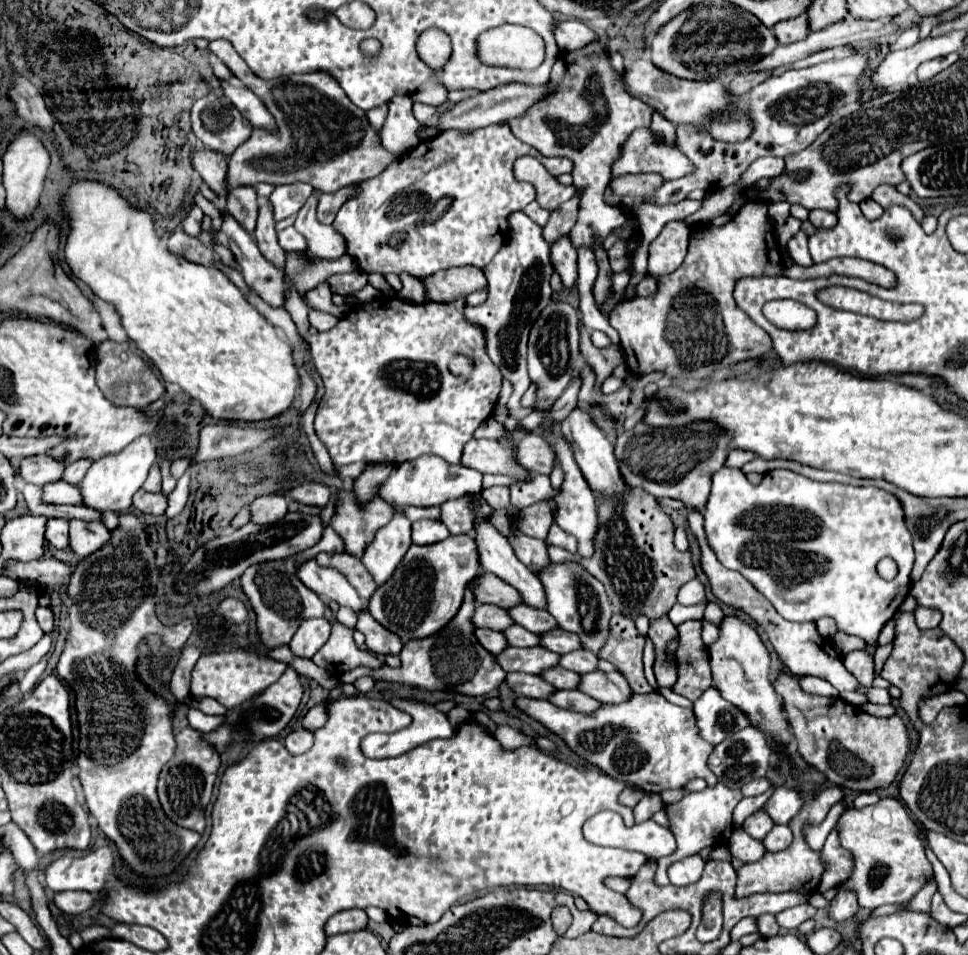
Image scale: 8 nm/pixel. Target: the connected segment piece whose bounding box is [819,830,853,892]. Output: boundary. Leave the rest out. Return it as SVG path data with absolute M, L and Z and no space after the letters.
M833 830L821 850L821 860L825 864L825 872L819 882L819 892L827 892L835 884L843 884L851 876L853 864L849 858L851 858L849 852L839 844L839 838Z

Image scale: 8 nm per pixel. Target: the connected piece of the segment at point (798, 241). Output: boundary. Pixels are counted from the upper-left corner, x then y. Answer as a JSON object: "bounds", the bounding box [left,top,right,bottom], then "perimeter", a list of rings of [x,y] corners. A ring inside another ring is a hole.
{"bounds":[787,230,813,266],"perimeter":[[[799,230],[799,234],[795,234],[789,244],[787,244],[787,250],[793,258],[795,264],[801,264],[801,266],[813,266],[813,260],[811,260],[811,254],[809,254],[809,248],[807,248],[807,242],[809,242],[809,236]]]}

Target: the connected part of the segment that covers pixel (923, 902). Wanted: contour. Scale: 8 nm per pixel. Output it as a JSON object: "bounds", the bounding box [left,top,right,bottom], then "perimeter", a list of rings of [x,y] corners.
{"bounds":[907,882,937,910],"perimeter":[[[929,882],[929,884],[919,892],[919,896],[915,896],[915,898],[909,900],[907,910],[929,910],[929,906],[931,906],[931,896],[935,894],[935,890],[937,890],[937,884],[935,884],[935,882]]]}

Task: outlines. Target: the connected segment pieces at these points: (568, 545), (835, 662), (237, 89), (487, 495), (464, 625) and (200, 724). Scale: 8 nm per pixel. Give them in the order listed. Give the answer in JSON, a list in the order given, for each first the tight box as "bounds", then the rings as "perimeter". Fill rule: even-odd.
[{"bounds":[547,524,577,554],"perimeter":[[[557,524],[551,526],[549,530],[549,536],[547,536],[547,542],[555,544],[555,546],[561,546],[565,550],[569,550],[571,554],[575,554],[577,550],[577,542],[575,542],[575,536],[569,536],[565,530],[561,530]]]},{"bounds":[689,510,861,692],"perimeter":[[[689,510],[689,528],[691,528],[691,532],[695,534],[695,538],[697,538],[699,546],[701,546],[701,566],[703,566],[703,572],[707,574],[709,582],[711,582],[713,594],[715,594],[721,602],[725,602],[725,604],[743,608],[753,620],[759,622],[759,626],[767,632],[769,642],[771,642],[773,648],[777,650],[779,658],[785,662],[787,670],[789,670],[793,676],[817,676],[817,678],[823,678],[823,680],[827,680],[833,688],[837,688],[839,692],[843,692],[843,690],[859,690],[859,688],[861,688],[861,686],[857,684],[857,680],[855,680],[855,678],[847,672],[847,668],[843,666],[841,656],[837,654],[837,650],[835,650],[835,646],[831,644],[831,640],[819,636],[815,622],[799,624],[799,622],[789,622],[789,620],[785,620],[785,618],[779,616],[779,612],[771,606],[771,602],[767,602],[767,598],[763,598],[763,594],[759,594],[759,590],[755,590],[755,586],[751,586],[751,582],[747,582],[739,572],[727,570],[727,568],[717,560],[715,552],[711,550],[711,546],[709,546],[709,542],[707,542],[707,536],[705,536],[705,530],[703,530],[703,514],[701,514],[699,510]]]},{"bounds":[221,80,275,130],"perimeter":[[[221,80],[223,94],[231,100],[231,104],[255,126],[265,130],[275,130],[275,120],[265,108],[265,104],[247,88],[247,86],[233,86],[229,80]]]},{"bounds":[483,486,509,508],"perimeter":[[[491,486],[483,490],[483,498],[491,508],[501,508],[501,504],[509,502],[509,488],[507,486]]]},{"bounds":[341,582,507,696],"perimeter":[[[469,582],[465,588],[459,614],[455,614],[455,618],[443,630],[439,630],[439,634],[431,634],[431,638],[407,642],[403,652],[399,654],[401,656],[399,668],[391,668],[383,664],[381,670],[367,670],[365,666],[359,666],[355,670],[349,670],[349,674],[341,676],[341,682],[353,684],[361,676],[371,676],[373,680],[407,682],[407,684],[415,684],[427,690],[457,690],[469,696],[483,696],[495,690],[505,680],[507,672],[501,670],[499,662],[495,662],[495,656],[489,654],[475,638],[475,626],[471,622],[473,612],[475,612],[475,596],[473,596],[471,582]]]},{"bounds":[187,708,223,734],"perimeter":[[[197,708],[187,710],[187,720],[189,720],[189,726],[195,728],[197,732],[201,732],[201,734],[213,732],[215,728],[219,728],[223,724],[223,716],[207,716]]]}]

